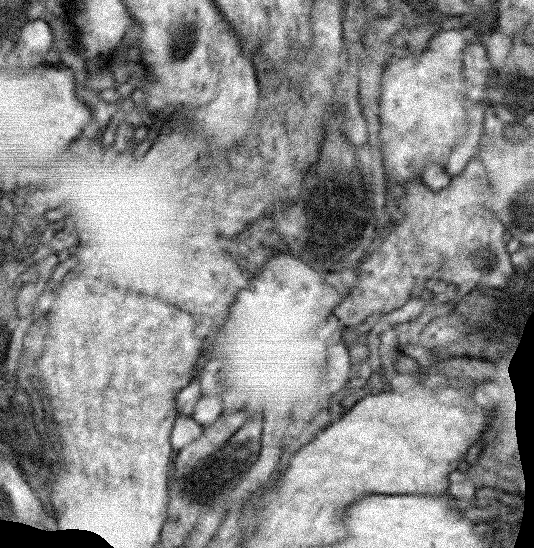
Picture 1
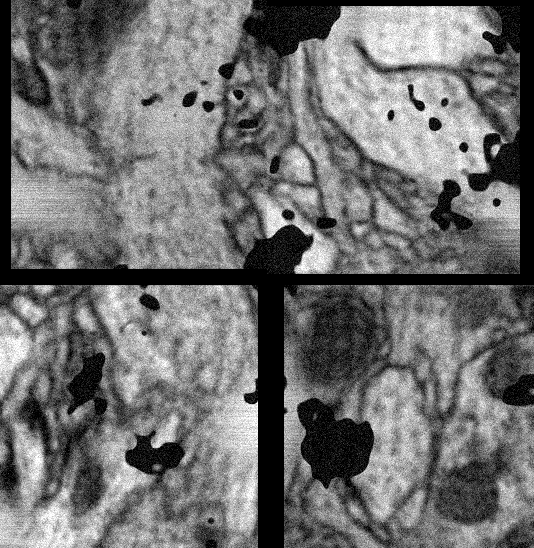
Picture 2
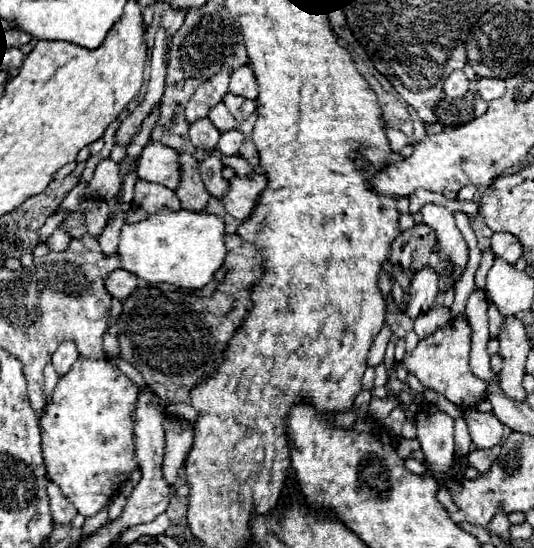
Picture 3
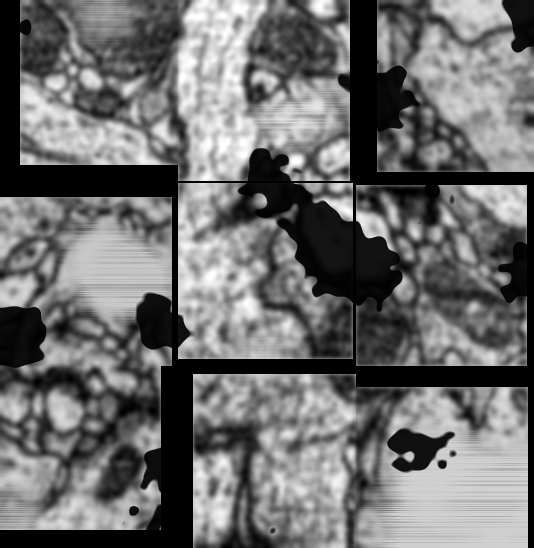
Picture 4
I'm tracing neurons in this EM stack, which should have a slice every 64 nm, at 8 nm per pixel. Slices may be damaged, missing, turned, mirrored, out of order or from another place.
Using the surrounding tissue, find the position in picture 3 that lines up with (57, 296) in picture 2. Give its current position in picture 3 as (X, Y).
(411, 306)

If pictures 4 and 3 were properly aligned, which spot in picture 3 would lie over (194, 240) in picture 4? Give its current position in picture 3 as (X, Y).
(349, 237)

